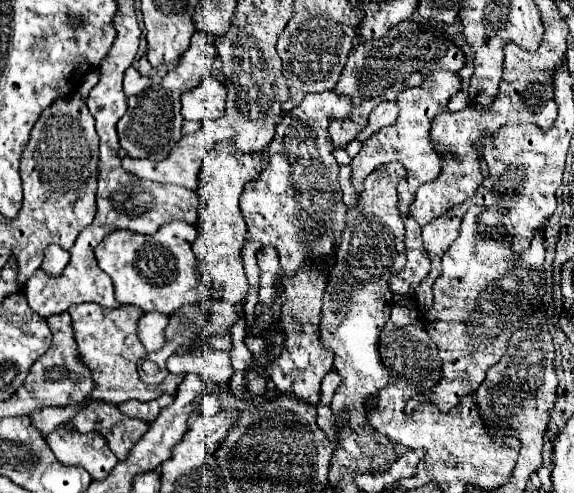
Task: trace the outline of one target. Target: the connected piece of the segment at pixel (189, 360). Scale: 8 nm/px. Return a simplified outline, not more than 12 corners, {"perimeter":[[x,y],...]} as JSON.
{"perimeter":[[230,350],[184,354],[168,360],[174,374],[196,372],[222,382],[232,374]]}

